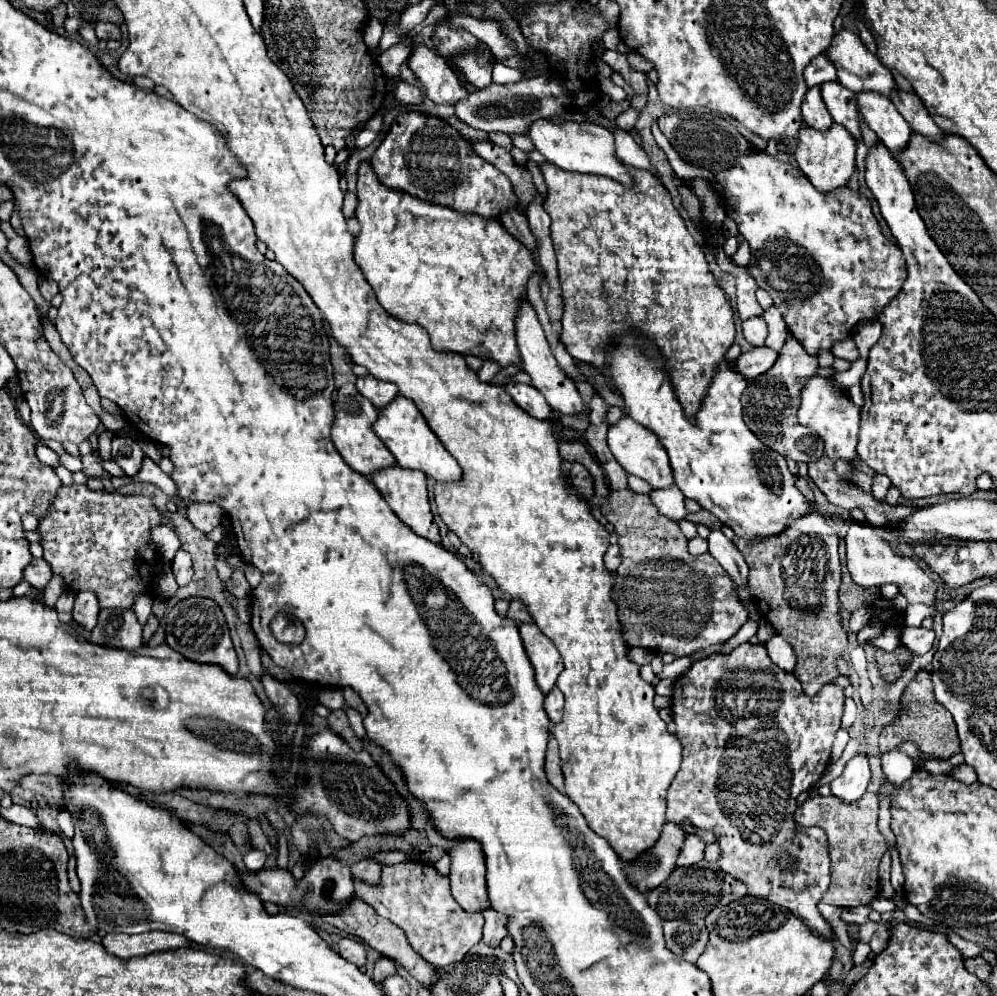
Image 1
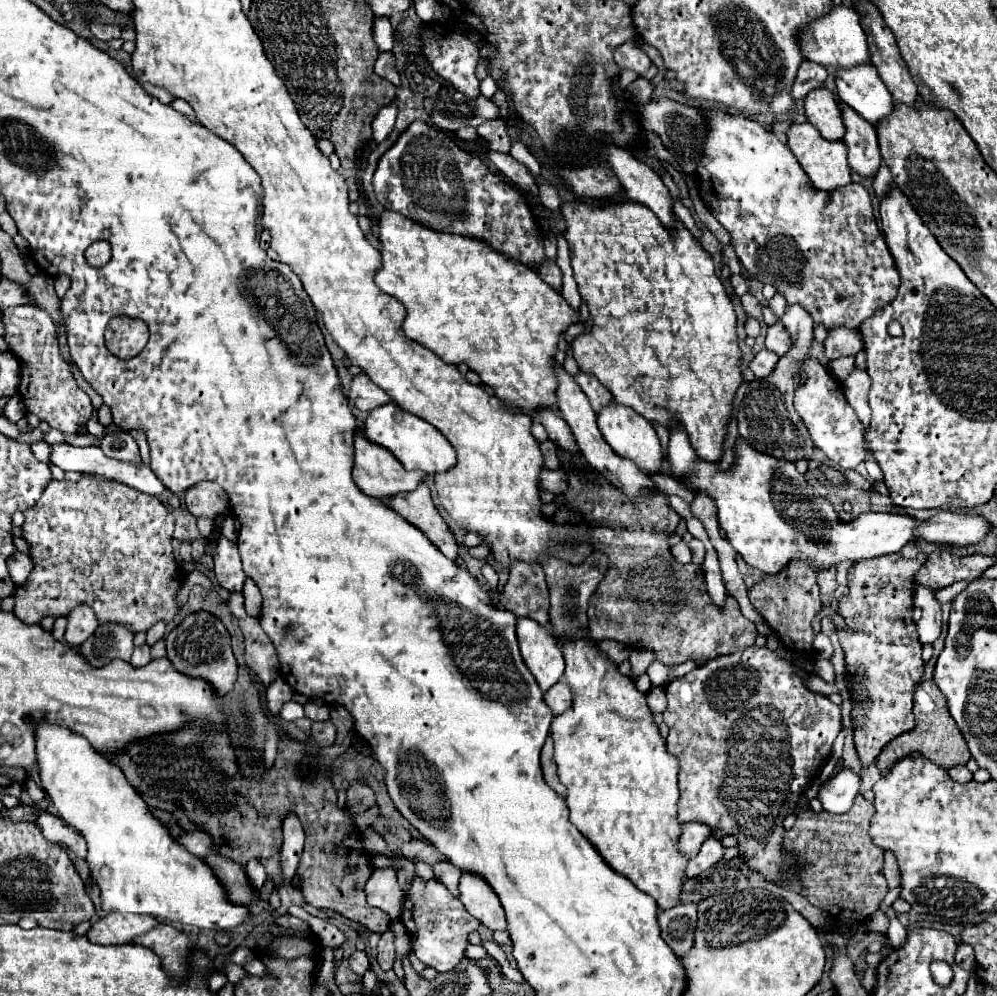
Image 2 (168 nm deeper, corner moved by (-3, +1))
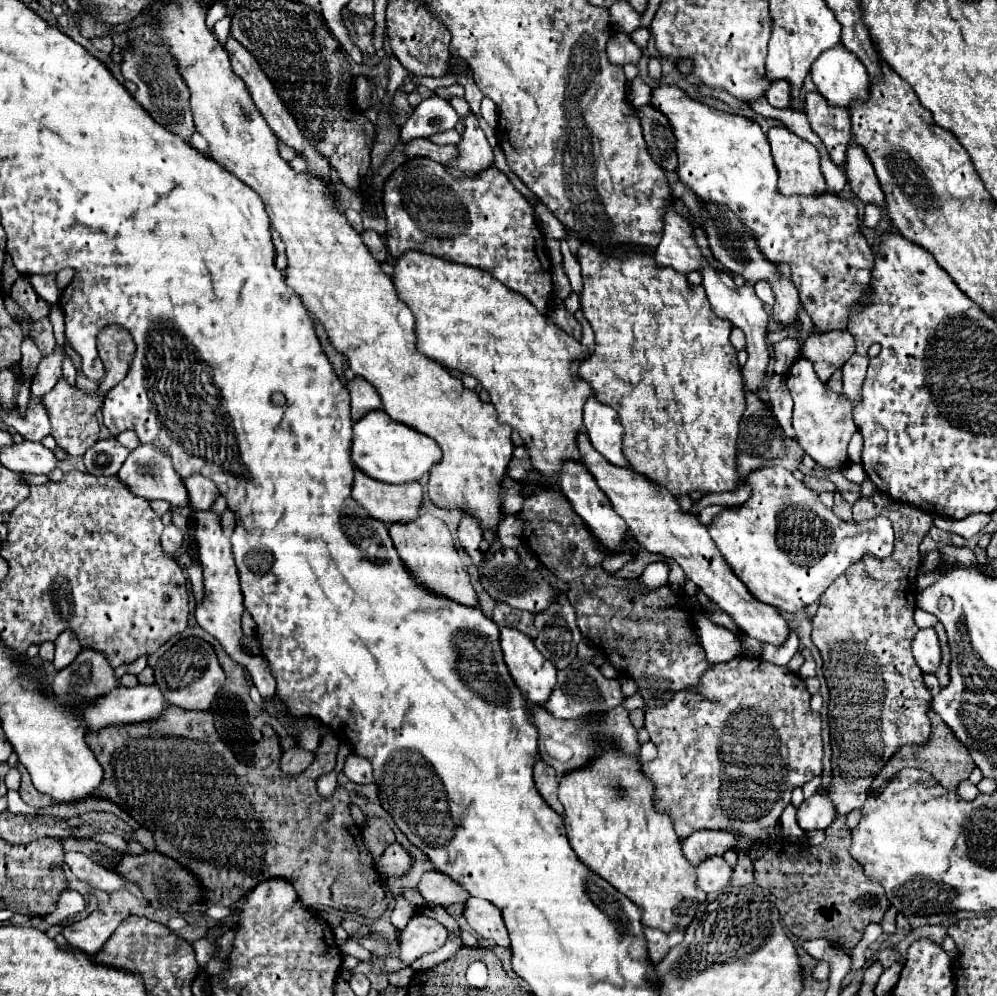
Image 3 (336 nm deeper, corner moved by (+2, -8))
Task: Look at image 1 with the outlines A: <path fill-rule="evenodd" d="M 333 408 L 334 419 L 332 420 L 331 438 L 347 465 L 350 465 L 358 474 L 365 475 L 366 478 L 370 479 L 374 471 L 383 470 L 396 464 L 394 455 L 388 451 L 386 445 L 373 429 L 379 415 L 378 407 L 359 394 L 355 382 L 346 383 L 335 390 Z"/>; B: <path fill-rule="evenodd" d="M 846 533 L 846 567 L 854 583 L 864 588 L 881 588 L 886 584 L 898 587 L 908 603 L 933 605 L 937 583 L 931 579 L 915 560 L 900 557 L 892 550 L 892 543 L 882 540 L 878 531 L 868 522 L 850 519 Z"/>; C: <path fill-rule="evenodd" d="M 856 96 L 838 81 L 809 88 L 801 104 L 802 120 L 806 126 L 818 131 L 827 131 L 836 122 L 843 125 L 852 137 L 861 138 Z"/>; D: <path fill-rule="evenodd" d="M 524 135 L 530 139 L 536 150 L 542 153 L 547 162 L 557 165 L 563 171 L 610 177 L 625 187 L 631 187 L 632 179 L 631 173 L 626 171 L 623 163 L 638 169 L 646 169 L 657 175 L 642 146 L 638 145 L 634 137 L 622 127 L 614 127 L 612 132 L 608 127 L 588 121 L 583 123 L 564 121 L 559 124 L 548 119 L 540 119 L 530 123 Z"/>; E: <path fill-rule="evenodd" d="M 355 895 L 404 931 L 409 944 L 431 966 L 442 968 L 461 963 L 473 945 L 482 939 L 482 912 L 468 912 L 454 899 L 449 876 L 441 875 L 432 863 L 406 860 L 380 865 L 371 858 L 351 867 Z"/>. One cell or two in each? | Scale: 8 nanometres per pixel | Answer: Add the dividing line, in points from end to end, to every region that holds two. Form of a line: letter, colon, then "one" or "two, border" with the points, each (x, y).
A: one
B: one
C: two, border (819, 86), (821, 98), (833, 121)
D: two, border (613, 132), (615, 154), (623, 162)
E: two, border (381, 866), (378, 881), (372, 883), (360, 877), (353, 880)

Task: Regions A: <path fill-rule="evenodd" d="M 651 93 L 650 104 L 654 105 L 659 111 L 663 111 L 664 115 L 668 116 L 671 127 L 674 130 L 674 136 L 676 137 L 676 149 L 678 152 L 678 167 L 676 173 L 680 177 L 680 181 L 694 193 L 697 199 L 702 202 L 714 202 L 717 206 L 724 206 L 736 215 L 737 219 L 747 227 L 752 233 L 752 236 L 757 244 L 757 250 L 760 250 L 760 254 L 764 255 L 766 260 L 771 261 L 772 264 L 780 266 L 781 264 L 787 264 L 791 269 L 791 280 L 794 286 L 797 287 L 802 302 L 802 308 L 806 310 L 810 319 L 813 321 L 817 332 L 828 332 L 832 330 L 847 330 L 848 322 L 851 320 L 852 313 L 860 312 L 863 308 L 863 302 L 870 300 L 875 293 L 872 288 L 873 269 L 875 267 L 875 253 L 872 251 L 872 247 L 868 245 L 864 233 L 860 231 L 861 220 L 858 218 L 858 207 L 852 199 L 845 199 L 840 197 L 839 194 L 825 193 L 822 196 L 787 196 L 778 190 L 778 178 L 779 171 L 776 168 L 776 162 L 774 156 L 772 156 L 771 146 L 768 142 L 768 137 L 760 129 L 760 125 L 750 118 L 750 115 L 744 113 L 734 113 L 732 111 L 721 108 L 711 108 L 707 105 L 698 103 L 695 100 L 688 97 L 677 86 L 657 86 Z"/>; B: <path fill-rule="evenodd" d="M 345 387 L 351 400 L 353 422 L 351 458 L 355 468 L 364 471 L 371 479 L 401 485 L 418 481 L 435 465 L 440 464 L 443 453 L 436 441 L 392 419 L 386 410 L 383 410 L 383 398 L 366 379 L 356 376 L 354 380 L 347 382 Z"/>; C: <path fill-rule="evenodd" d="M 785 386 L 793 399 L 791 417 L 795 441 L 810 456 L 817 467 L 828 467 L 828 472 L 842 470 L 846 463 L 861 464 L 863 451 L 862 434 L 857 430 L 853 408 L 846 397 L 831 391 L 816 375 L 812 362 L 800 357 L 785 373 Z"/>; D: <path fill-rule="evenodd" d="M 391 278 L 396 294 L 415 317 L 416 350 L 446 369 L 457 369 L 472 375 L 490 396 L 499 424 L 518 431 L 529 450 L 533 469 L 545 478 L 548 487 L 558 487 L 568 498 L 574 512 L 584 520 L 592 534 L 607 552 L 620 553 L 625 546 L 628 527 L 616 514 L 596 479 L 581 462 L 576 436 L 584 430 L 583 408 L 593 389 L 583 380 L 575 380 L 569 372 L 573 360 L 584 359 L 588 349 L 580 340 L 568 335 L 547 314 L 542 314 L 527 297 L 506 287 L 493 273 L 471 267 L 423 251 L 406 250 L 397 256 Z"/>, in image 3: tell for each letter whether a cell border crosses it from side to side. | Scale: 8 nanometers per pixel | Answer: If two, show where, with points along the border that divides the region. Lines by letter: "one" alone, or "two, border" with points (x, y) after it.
A: one
B: two, border (382, 409), (377, 408), (367, 412), (353, 422)
C: two, border (856, 429), (846, 447), (849, 461)
D: two, border (580, 460), (567, 459), (560, 466), (557, 485)

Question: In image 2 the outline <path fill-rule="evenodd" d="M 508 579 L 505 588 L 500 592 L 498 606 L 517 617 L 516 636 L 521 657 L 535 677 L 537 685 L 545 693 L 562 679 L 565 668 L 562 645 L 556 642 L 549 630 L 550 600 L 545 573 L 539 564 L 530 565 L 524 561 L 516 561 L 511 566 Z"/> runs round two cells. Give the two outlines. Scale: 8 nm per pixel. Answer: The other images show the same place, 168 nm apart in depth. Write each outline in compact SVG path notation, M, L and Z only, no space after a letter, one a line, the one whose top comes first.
M516 561L511 566L508 579L500 592L499 608L505 608L517 618L529 618L549 628L550 600L542 567Z
M517 618L516 624L516 636L521 657L531 674L533 674L533 677L535 677L537 685L545 693L551 686L554 686L562 679L565 668L562 645L556 642L549 628L540 626L534 620Z

